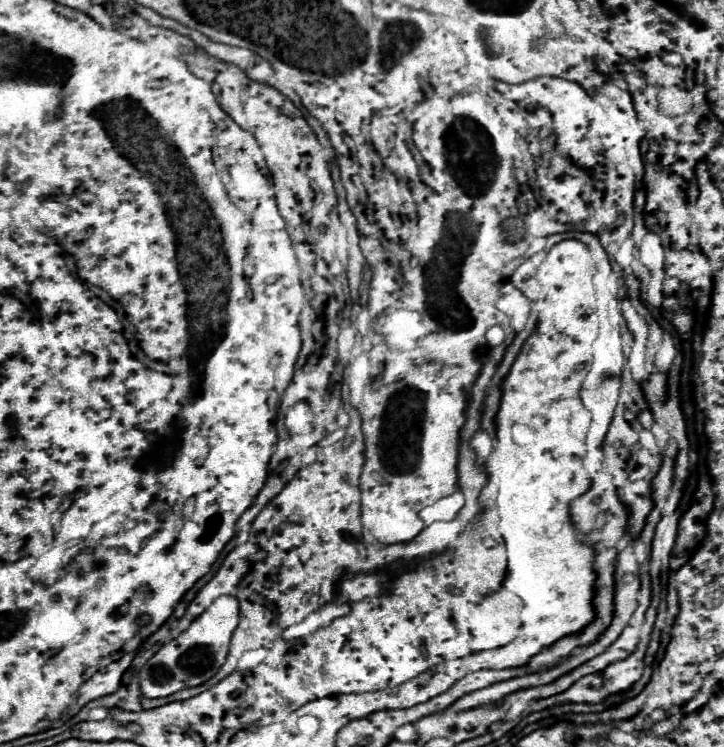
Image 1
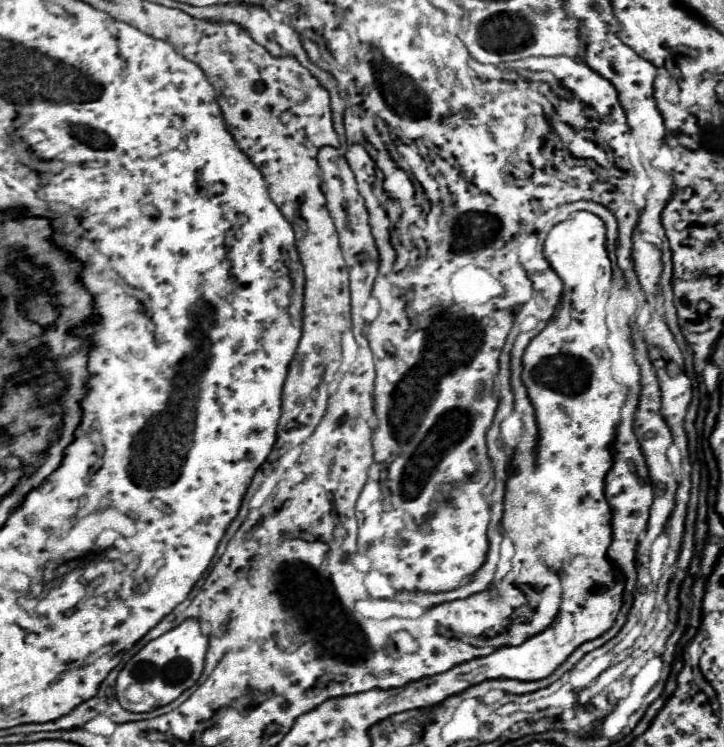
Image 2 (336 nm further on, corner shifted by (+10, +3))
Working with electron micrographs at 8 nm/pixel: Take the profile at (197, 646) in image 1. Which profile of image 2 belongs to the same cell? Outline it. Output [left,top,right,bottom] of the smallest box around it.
[116,619,208,711]

